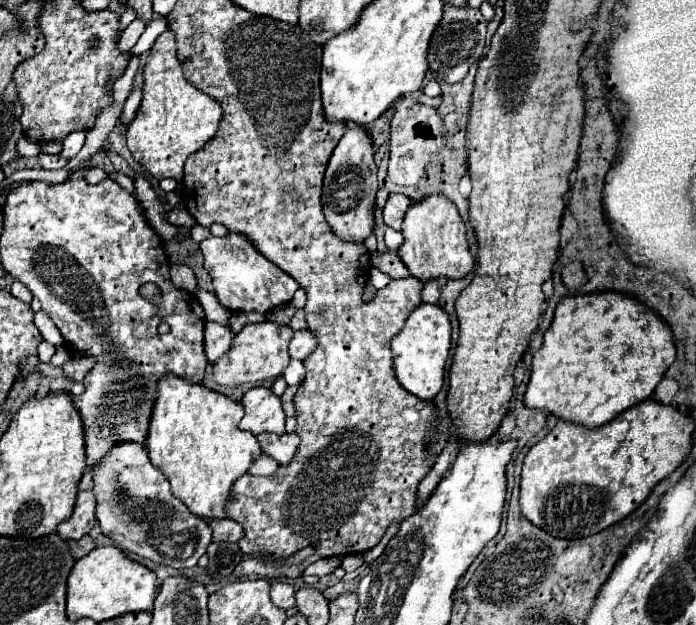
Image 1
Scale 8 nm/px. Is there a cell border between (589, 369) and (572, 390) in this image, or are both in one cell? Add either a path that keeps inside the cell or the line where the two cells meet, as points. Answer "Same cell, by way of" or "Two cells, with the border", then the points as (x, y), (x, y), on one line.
Same cell, by way of (580, 384)

